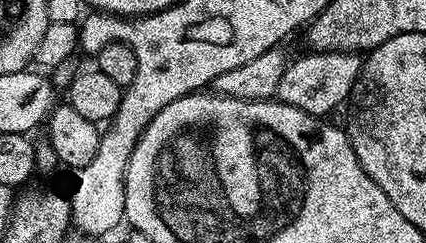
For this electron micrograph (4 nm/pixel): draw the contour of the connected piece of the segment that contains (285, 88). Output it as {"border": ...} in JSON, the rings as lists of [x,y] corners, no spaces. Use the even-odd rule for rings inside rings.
{"border":[[[315,51],[312,53],[305,53],[302,59],[297,59],[286,66],[283,77],[277,85],[275,92],[276,98],[282,103],[299,109],[300,111],[306,111],[308,115],[316,115],[318,117],[328,116],[328,111],[333,111],[341,102],[346,102],[346,99],[350,96],[353,84],[360,74],[360,69],[363,59],[360,54],[357,53],[342,53],[339,51]]]}

